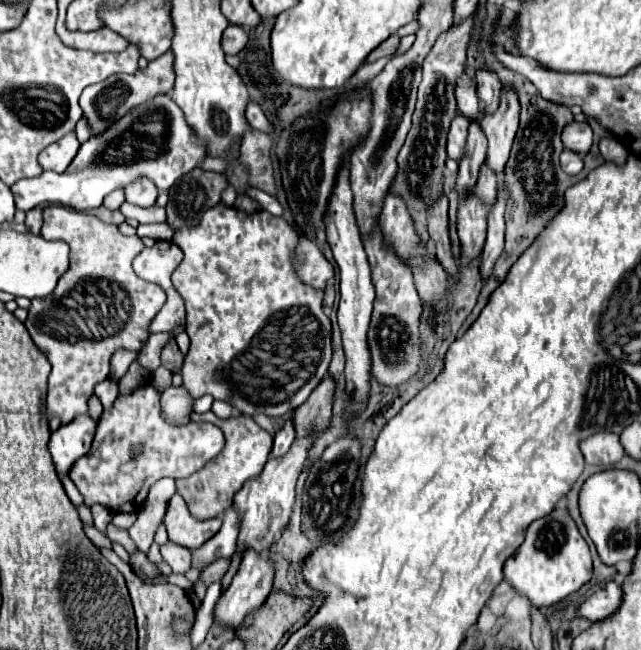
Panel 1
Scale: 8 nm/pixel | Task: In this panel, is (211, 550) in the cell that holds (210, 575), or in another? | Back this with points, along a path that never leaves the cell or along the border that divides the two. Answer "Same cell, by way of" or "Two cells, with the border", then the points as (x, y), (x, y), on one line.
Two cells, with the border (201, 572), (204, 569), (206, 569), (206, 567), (209, 567), (211, 564), (215, 564), (217, 560), (223, 558), (230, 560)

